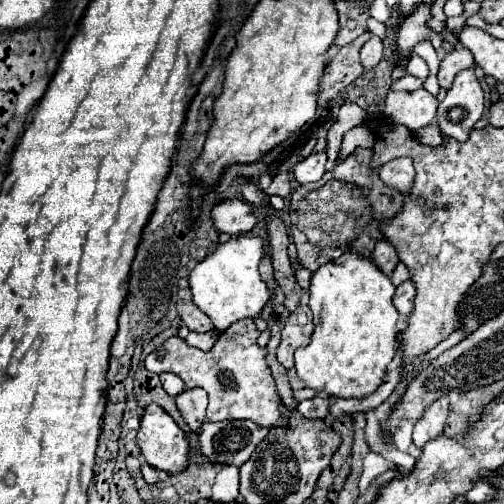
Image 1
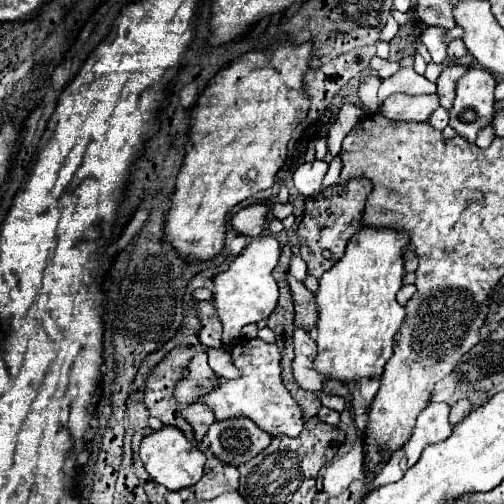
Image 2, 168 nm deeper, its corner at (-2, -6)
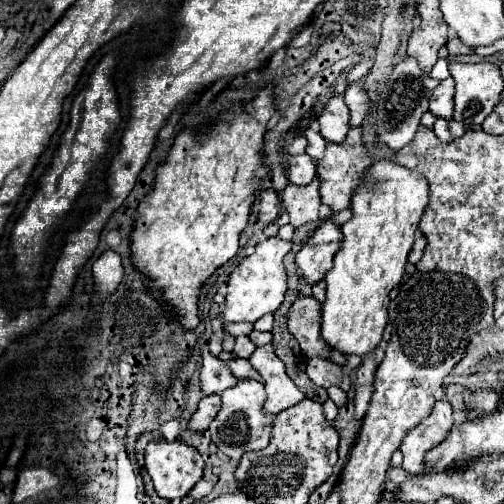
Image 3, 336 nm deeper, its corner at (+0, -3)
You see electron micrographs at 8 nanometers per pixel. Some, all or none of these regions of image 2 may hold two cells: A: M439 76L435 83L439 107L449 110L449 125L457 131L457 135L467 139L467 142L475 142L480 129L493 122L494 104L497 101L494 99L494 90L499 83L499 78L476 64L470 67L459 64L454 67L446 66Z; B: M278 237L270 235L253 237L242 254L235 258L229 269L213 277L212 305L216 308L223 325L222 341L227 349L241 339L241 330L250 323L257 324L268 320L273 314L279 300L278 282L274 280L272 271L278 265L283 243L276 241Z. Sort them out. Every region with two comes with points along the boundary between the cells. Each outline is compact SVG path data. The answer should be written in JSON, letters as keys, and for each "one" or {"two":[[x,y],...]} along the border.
{"A":{"two":[[469,67],[455,81],[454,97],[451,107],[448,109]]},"B":"one"}

